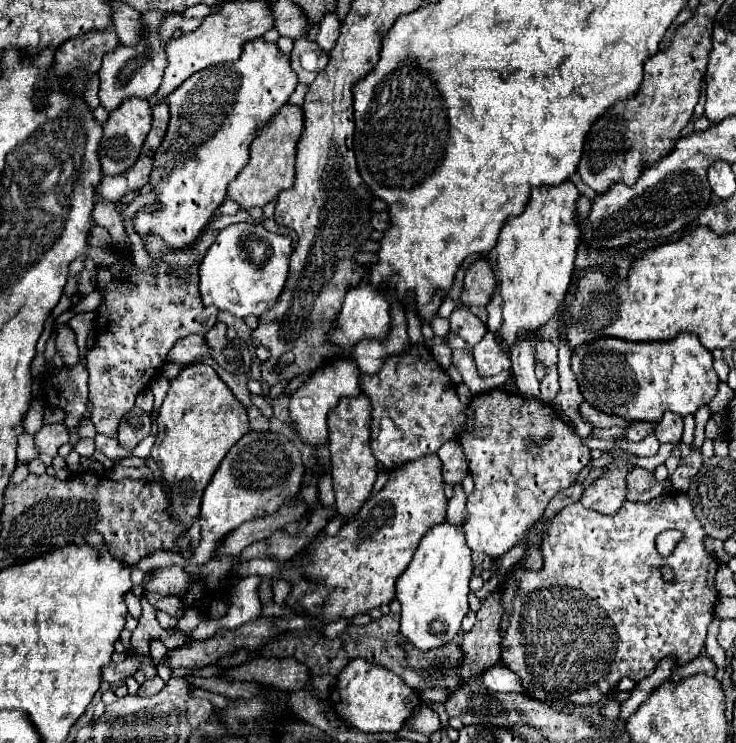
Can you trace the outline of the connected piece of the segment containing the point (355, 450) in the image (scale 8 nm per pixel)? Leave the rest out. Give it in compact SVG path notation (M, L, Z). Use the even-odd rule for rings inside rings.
M360 394L358 398L342 398L338 406L328 414L328 430L336 508L346 520L352 520L368 500L378 474L378 462L370 452L370 402L366 400L366 396Z

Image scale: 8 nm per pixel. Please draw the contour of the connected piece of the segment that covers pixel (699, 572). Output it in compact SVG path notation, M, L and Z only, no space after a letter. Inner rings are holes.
M666 492L664 496L658 496L650 502L630 502L630 500L626 500L614 516L590 510L582 502L576 502L574 506L566 506L564 510L560 510L550 520L548 530L540 538L538 550L540 550L542 560L544 560L542 570L534 572L534 570L518 564L518 566L512 566L510 572L508 572L508 576L512 576L514 582L518 582L518 592L512 600L512 612L508 616L508 628L502 632L502 658L500 658L500 662L506 668L510 668L512 672L518 674L520 684L524 686L524 694L528 698L542 700L542 702L552 700L552 704L570 706L570 704L596 704L596 702L600 702L602 698L606 698L618 686L618 682L624 676L632 678L634 682L644 680L650 672L654 672L654 668L656 668L658 660L662 660L662 656L676 656L678 664L694 660L700 654L700 650L706 642L706 630L708 630L708 624L712 622L712 610L714 610L714 604L716 604L716 598L718 598L718 592L716 592L716 586L714 586L714 574L718 570L718 562L706 552L704 536L706 534L704 534L700 522L696 520L696 516L694 516L690 500L686 498L686 494L680 494L680 492ZM664 530L678 530L678 532L684 534L684 538L676 544L676 548L670 556L660 556L658 550L656 550L656 536ZM662 566L672 568L672 572L674 572L672 582L666 582L662 578L662 574L660 574Z

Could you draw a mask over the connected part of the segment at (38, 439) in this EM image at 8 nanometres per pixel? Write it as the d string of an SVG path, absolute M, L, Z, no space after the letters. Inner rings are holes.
M44 424L36 434L34 434L34 442L36 442L36 450L40 454L48 454L48 456L56 456L58 448L68 442L68 432L64 424Z

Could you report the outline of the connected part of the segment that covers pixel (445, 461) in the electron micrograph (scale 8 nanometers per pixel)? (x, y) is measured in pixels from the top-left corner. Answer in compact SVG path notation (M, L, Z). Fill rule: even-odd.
M450 440L450 444L444 444L438 450L438 456L442 460L444 482L450 486L460 484L468 474L468 464L466 464L466 458L464 458L464 452L462 452L458 440Z

